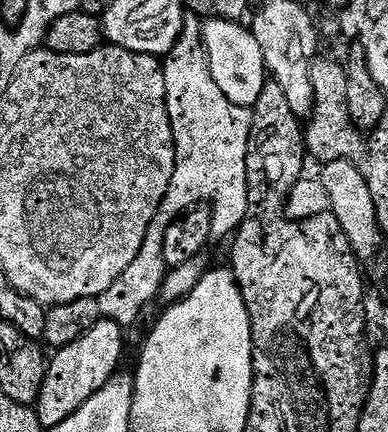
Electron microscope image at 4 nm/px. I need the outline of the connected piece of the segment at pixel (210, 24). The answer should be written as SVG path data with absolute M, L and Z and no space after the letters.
M209 18L204 21L203 27L211 78L215 78L219 90L223 90L223 94L227 94L227 98L231 98L235 106L252 109L259 102L259 96L267 81L267 65L259 42L244 23L235 20Z

